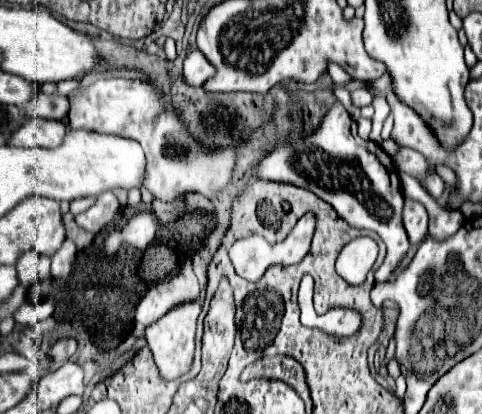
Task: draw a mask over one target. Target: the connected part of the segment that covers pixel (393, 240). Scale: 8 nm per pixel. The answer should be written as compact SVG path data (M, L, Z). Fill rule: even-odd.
M334 105L332 113L326 113L320 127L310 137L304 137L300 141L284 139L258 165L258 175L262 179L284 181L304 187L322 197L326 203L330 203L350 227L376 231L388 247L384 263L376 271L376 281L388 281L394 269L410 251L408 233L402 223L404 197L398 187L396 175L392 175L392 161L382 151L382 147L372 141L364 141L356 135L356 123L342 105ZM370 149L374 149L374 153Z

